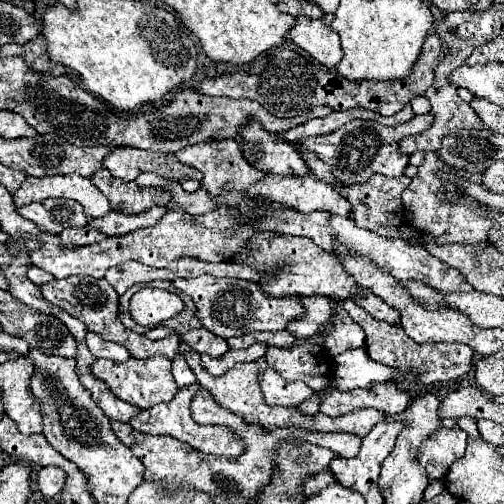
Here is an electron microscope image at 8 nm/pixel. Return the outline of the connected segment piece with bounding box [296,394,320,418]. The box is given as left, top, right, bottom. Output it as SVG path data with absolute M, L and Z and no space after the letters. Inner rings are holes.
M314 394L310 400L302 402L302 404L296 406L296 408L302 410L302 414L306 414L308 418L314 418L314 414L318 414L318 402L320 402L320 394Z

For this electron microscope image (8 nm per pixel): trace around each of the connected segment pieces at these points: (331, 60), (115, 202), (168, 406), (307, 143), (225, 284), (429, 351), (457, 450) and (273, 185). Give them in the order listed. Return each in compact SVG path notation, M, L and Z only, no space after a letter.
M298 18L294 28L290 30L290 40L320 64L324 64L328 70L336 72L338 62L342 60L340 38L330 30L330 26L322 24L322 20Z
M98 170L92 182L110 200L112 210L122 210L122 214L140 214L154 206L168 206L170 194L156 188L140 188L136 182L124 182L114 178L108 170Z
M198 382L180 388L170 402L142 410L136 418L130 420L130 426L146 434L166 434L186 442L186 432L192 430L190 402L194 394L198 394L198 390Z
M430 114L414 116L410 122L404 122L398 126L382 126L372 120L352 120L332 134L306 138L306 140L298 142L296 148L312 152L322 162L326 162L334 170L334 178L338 178L338 182L342 182L342 186L354 186L354 184L370 180L374 174L384 174L384 176L404 174L410 158L400 152L398 142L406 136L416 136L420 132L424 132L426 128L430 128L430 124L432 124Z
M210 274L198 276L198 278L178 278L174 280L174 286L188 294L196 304L198 320L206 330L220 338L232 338L242 336L248 332L278 332L286 330L286 326L298 318L304 318L306 308L302 306L302 296L282 296L274 298L262 290L262 284L238 280L238 278L216 278Z
M356 302L352 306L344 306L344 310L350 314L350 318L362 326L366 334L366 350L368 356L380 364L402 368L406 372L418 372L422 384L440 382L440 380L452 380L462 374L466 374L472 368L472 350L466 344L418 344L412 338L406 336L402 326L390 326L388 322L380 322L376 318L370 318L366 310L362 310Z
M442 428L434 432L422 446L420 446L420 464L428 470L430 480L440 480L450 464L458 458L462 458L464 448L466 448L466 438L468 434L460 428L448 430Z
M268 174L262 182L254 184L250 196L262 196L284 206L292 206L298 212L326 210L338 216L352 216L352 204L330 184L318 178L290 178Z

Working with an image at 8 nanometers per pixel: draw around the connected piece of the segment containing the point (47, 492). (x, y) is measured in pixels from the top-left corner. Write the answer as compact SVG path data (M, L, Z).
M46 466L46 468L42 468L42 470L38 472L36 482L38 482L40 494L42 494L44 498L52 498L52 496L56 496L56 494L62 490L62 486L64 486L64 472L62 472L62 468Z

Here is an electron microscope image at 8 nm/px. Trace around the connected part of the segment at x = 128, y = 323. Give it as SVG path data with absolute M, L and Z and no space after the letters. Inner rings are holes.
M136 284L136 286L132 286L132 288L128 288L122 296L120 296L120 320L122 320L122 324L128 328L128 330L132 330L132 332L138 332L138 334L146 334L146 328L144 326L138 326L138 324L134 324L132 320L130 320L130 314L128 314L128 300L134 296L134 292L136 290L140 290L144 284Z

